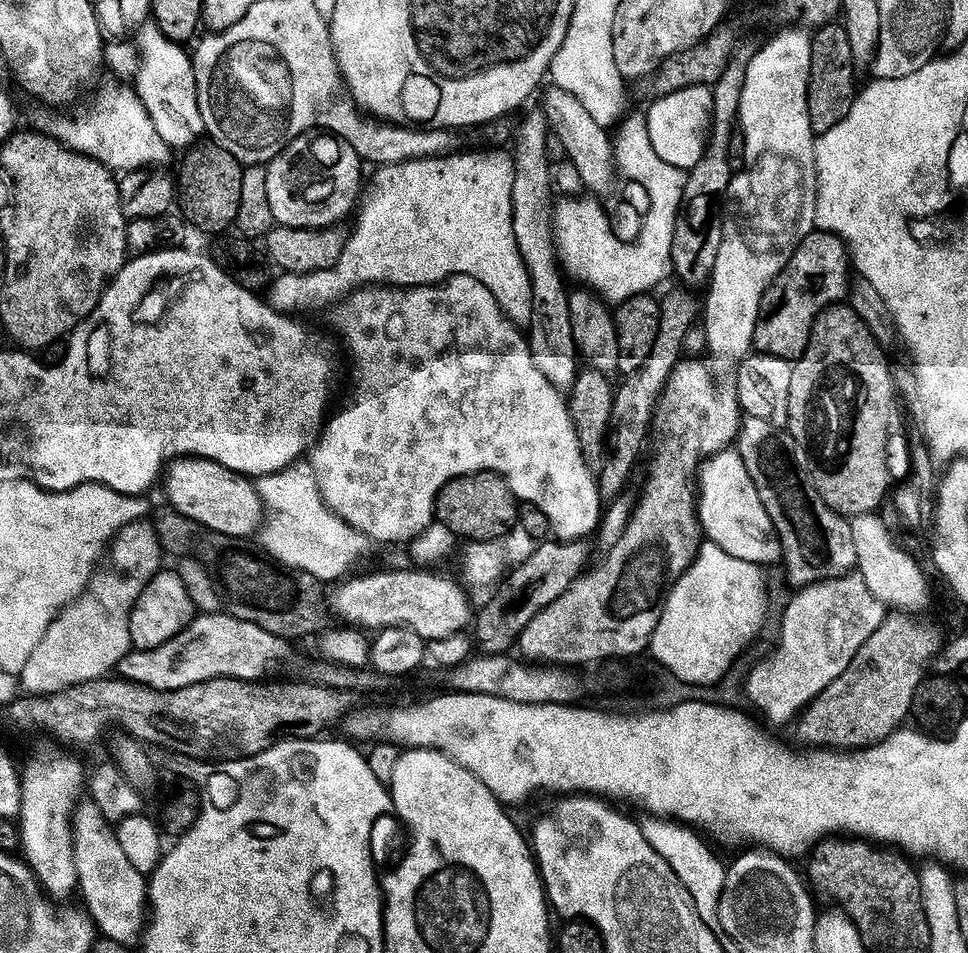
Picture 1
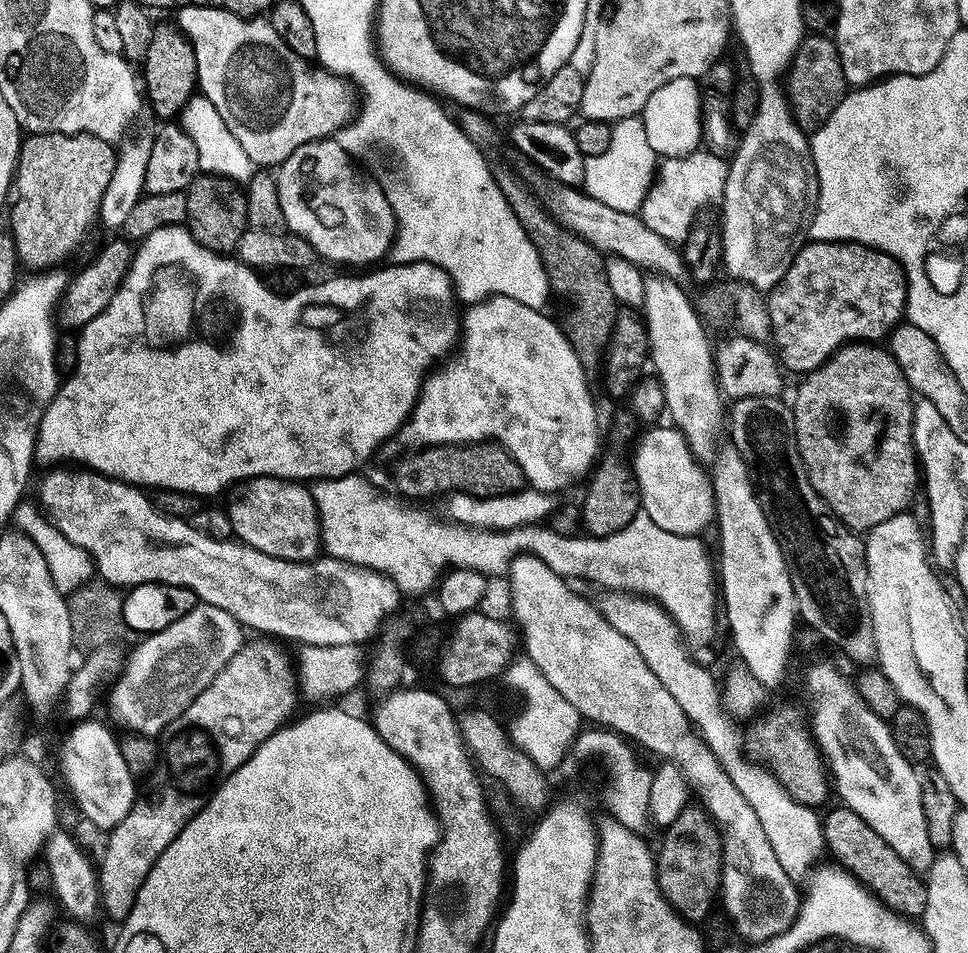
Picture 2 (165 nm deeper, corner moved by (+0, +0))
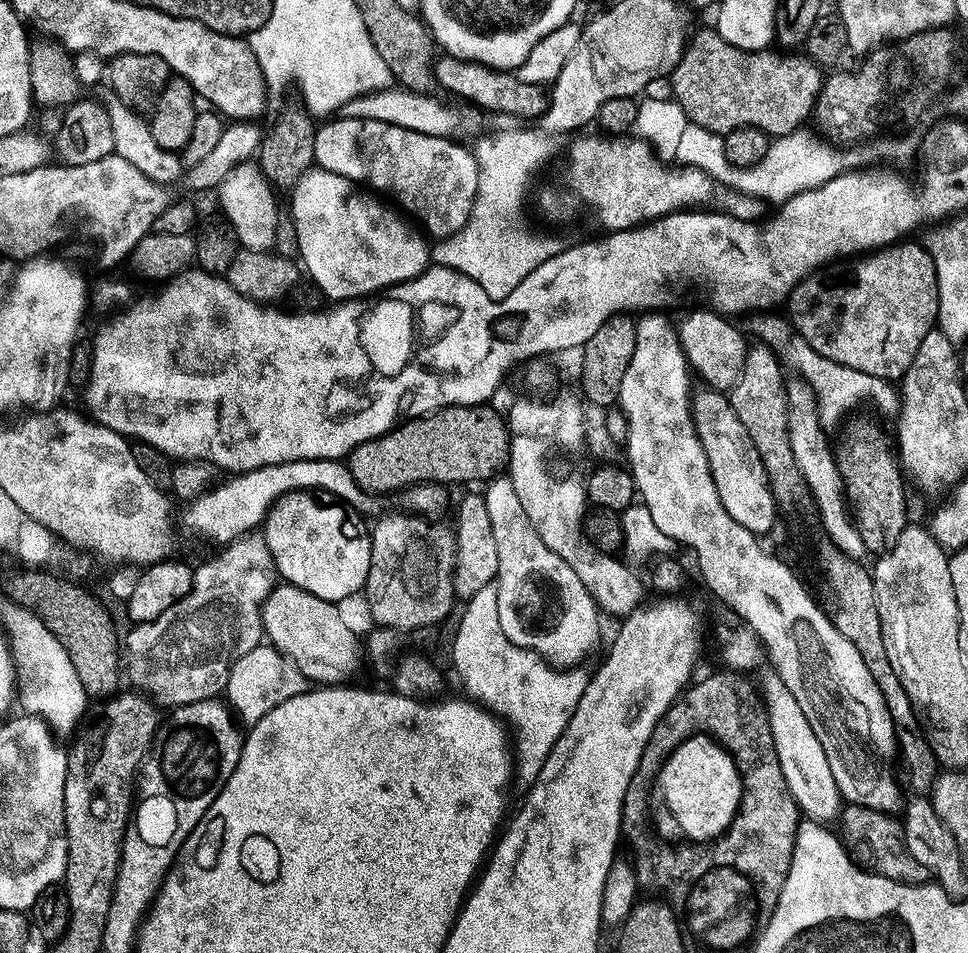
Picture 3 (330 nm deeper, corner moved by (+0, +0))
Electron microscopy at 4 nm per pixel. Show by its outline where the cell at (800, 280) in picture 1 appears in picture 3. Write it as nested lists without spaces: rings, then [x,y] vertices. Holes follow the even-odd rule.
[[[897,242],[863,258],[817,270],[805,278],[786,301],[786,316],[795,332],[830,362],[862,370],[862,374],[874,374],[874,378],[900,382],[926,334],[937,327],[940,315],[938,278],[932,258],[923,243],[908,243],[912,242]]]

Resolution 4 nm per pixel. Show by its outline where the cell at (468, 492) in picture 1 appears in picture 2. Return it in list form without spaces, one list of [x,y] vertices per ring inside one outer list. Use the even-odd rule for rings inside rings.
[[[495,442],[478,444],[433,444],[411,454],[404,454],[392,472],[396,488],[404,496],[436,496],[439,492],[451,494],[464,492],[472,496],[502,496],[519,492],[526,481],[522,466],[506,449]]]

